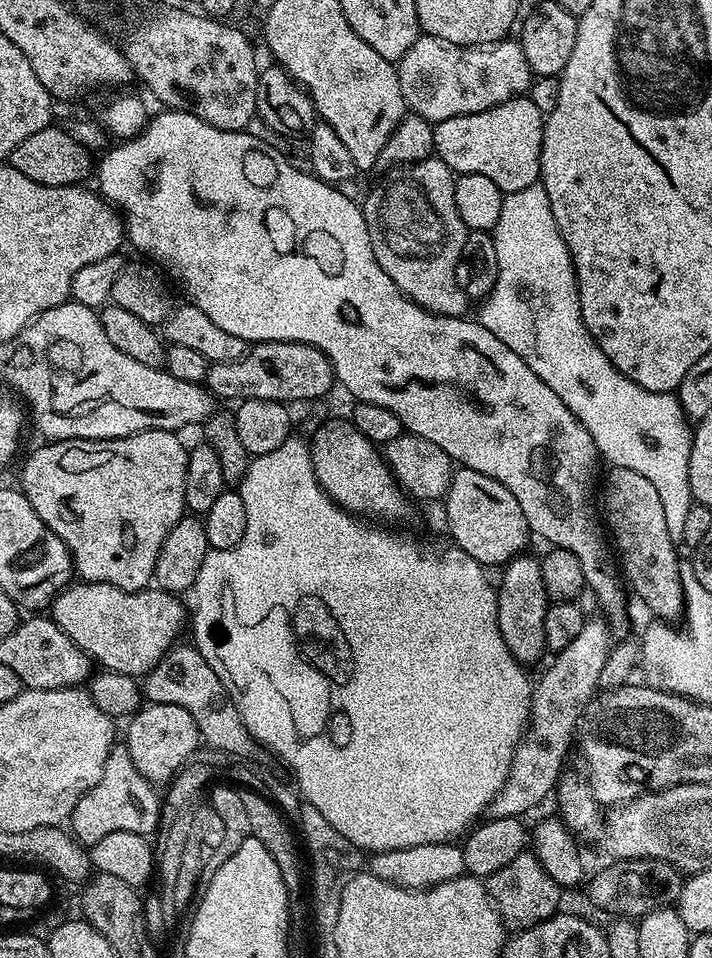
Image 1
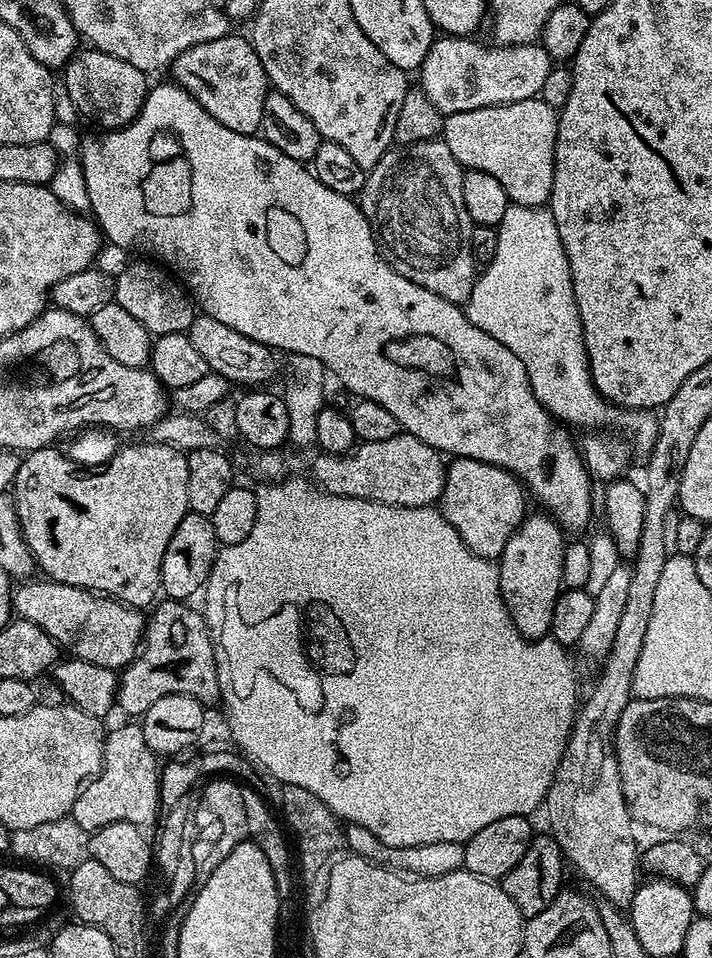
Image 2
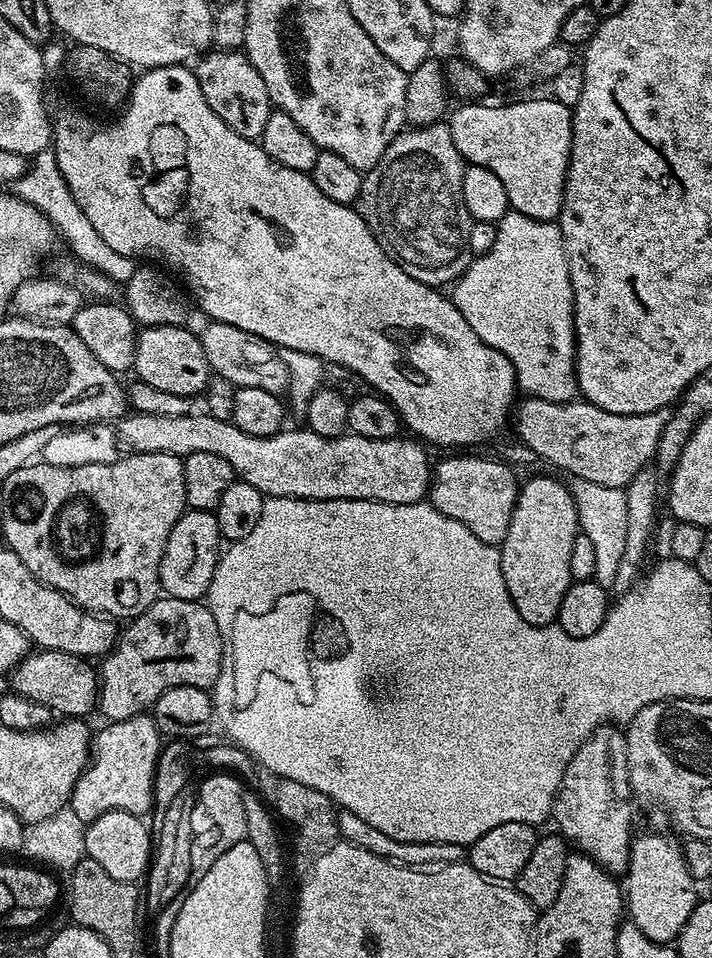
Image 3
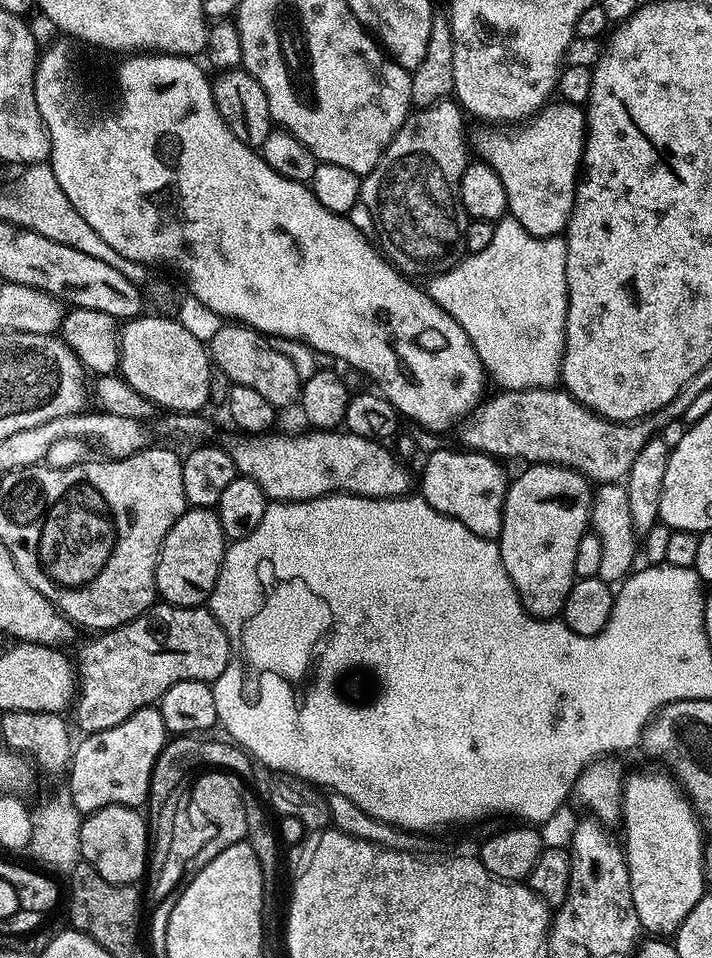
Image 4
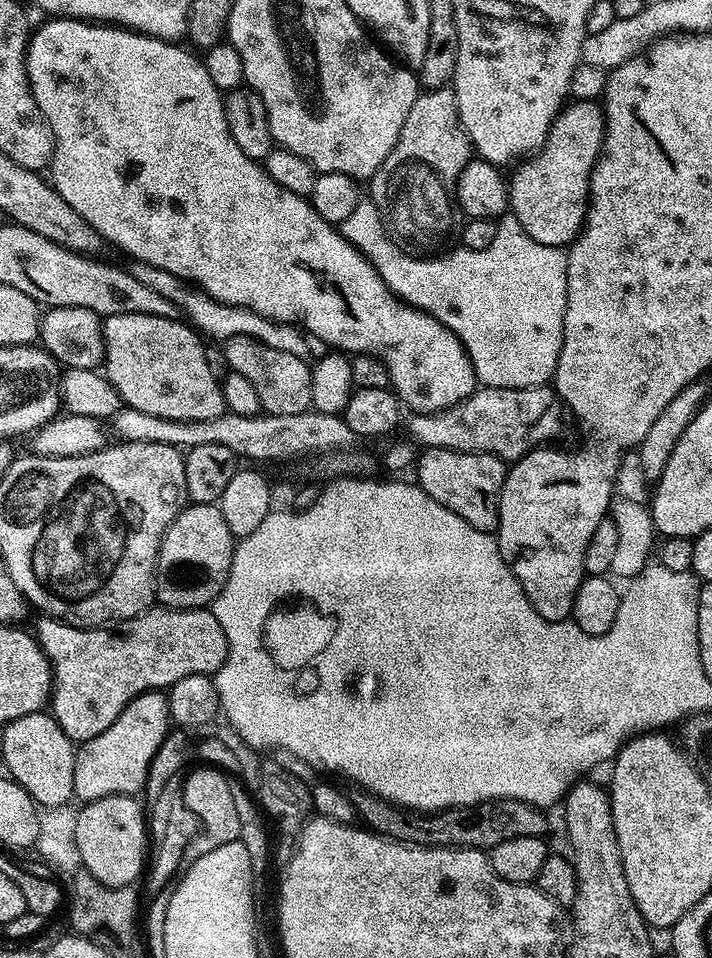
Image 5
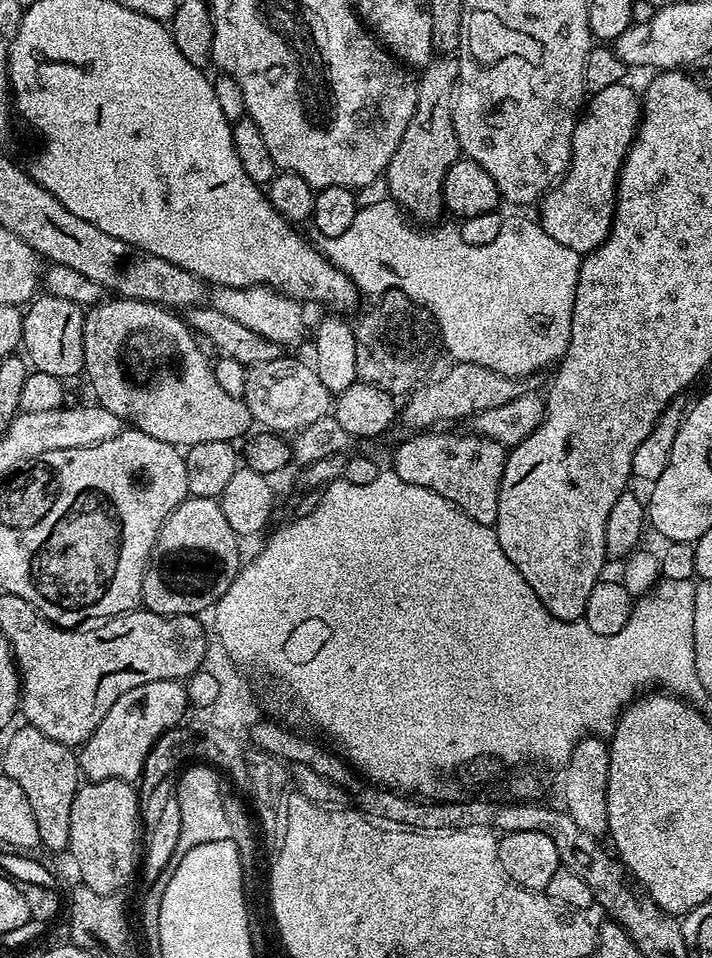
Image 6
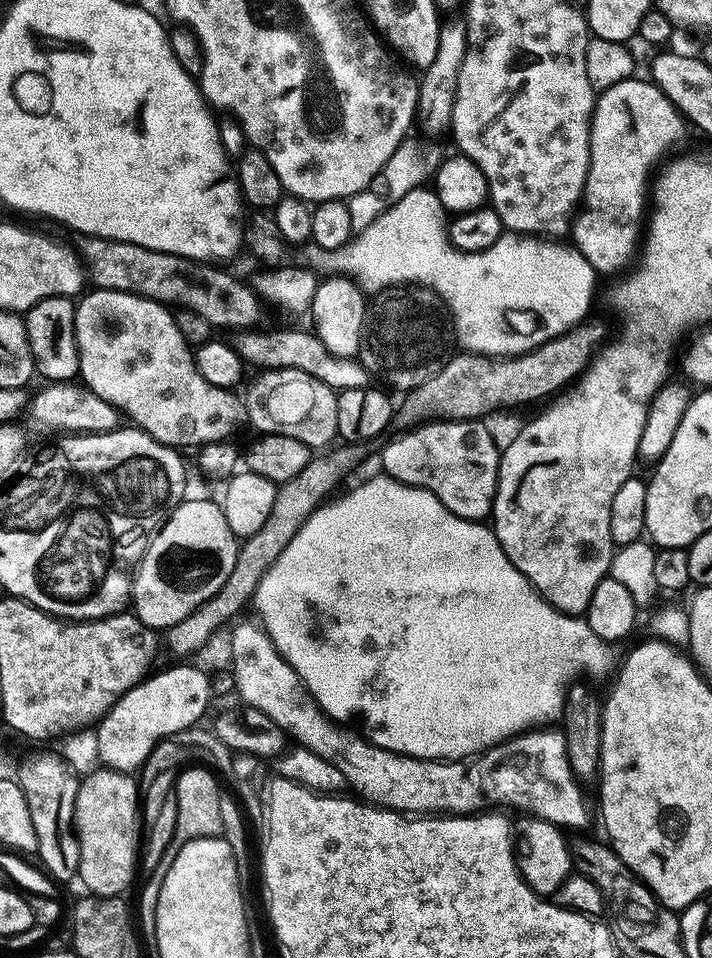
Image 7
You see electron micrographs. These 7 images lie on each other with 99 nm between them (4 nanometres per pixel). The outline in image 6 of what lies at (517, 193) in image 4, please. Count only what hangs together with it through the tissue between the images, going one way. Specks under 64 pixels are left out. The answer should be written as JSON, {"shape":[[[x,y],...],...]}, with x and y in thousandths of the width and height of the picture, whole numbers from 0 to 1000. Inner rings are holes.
{"shape":[[[881,87],[864,88],[851,90],[851,94],[844,96],[830,97],[809,127],[803,145],[803,167],[792,178],[792,185],[764,201],[756,213],[756,232],[761,240],[772,244],[778,253],[789,253],[789,257],[816,265],[834,262],[860,239],[860,222],[865,216],[865,192],[871,189],[871,175],[876,172],[876,166],[888,145],[893,142],[902,120],[900,101],[896,96],[882,91]]]}

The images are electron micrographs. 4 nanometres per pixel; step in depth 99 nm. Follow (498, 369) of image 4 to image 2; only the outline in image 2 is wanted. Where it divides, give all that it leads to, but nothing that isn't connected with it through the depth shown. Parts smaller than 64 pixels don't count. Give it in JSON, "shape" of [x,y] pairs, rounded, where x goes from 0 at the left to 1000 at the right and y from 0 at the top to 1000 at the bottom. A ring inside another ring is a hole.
{"shape":[[[715,212],[695,242],[697,251],[694,246],[694,258],[684,272],[685,281],[681,284],[678,281],[670,287],[654,318],[660,336],[683,344],[683,349],[699,353],[705,361],[722,365],[722,370],[733,374],[733,382],[739,382],[750,411],[782,439],[799,438],[803,443],[816,443],[820,449],[831,449],[838,446],[836,443],[860,443],[867,438],[874,446],[893,451],[895,470],[902,474],[913,473],[921,465],[921,455],[927,449],[923,435],[916,435],[920,433],[910,428],[872,428],[861,424],[831,401],[831,387],[826,385],[826,367],[820,364],[820,346],[806,311],[801,278],[774,220],[764,215],[740,217]]]}

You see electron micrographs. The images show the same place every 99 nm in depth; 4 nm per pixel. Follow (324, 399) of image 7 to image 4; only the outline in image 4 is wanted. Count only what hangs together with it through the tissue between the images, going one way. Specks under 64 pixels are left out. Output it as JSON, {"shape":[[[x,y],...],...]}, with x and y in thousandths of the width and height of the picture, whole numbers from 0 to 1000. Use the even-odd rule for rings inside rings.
{"shape":[[[317,336],[291,357],[292,371],[299,381],[317,390],[327,401],[351,403],[351,407],[362,407],[374,420],[379,420],[389,428],[399,428],[417,421],[421,415],[424,398],[413,386],[413,381],[402,374],[402,370],[385,365],[379,354],[368,347],[338,336]]]}

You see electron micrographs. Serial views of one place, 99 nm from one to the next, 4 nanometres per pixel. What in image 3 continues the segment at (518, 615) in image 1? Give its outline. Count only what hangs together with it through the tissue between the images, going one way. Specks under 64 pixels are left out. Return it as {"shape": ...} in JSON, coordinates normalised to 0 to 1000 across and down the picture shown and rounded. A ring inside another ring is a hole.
{"shape":[[[753,497],[729,506],[722,537],[716,541],[716,553],[701,569],[705,603],[711,603],[711,616],[722,628],[722,637],[750,653],[760,656],[781,650],[781,642],[789,633],[795,616],[806,609],[801,599],[801,573],[806,571],[806,562],[812,558],[813,537],[799,506],[775,497]]]}

